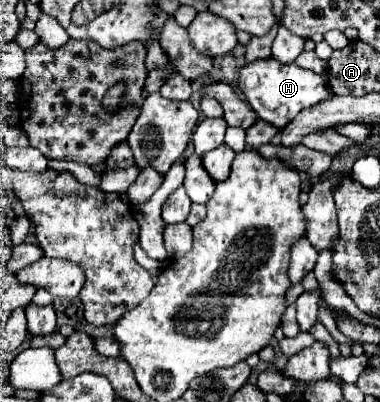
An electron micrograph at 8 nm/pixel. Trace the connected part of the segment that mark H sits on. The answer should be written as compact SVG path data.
M275 58L255 60L239 68L239 88L245 94L247 102L255 110L255 114L275 128L279 128L279 114L287 118L295 118L303 108L317 104L331 96L331 88L327 90L327 76L315 74L311 70L303 70L297 64L281 64Z

